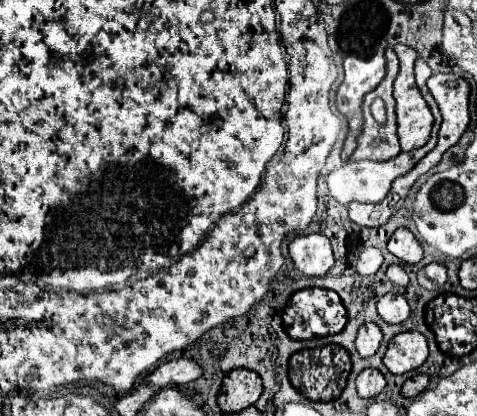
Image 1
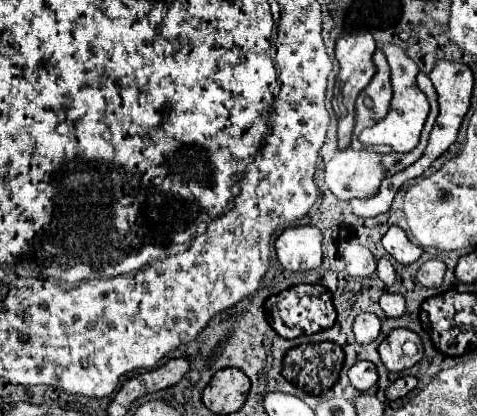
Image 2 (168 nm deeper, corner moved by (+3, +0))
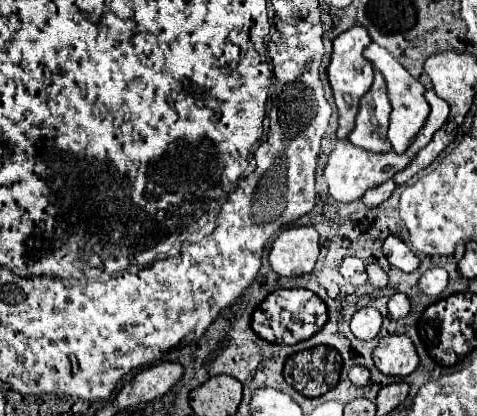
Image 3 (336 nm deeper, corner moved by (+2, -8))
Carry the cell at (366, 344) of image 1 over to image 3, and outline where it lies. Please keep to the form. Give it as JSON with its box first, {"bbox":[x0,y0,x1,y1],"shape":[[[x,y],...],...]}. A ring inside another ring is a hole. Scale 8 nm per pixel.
{"bbox":[352,308,382,340],"shape":[[[360,308],[354,316],[352,316],[352,334],[358,338],[358,340],[372,340],[376,338],[376,334],[380,332],[382,328],[382,316],[378,310],[374,308]]]}

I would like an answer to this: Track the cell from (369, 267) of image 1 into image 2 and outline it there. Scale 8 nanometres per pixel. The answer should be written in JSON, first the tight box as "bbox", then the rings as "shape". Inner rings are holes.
{"bbox":[343,244,375,278],"shape":[[[353,244],[347,246],[343,258],[345,258],[347,272],[355,278],[365,278],[375,272],[375,258],[365,246],[353,246]]]}

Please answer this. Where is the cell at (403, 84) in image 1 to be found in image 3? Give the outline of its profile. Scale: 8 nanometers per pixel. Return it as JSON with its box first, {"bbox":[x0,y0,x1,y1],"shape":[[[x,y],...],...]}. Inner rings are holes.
{"bbox":[366,44,430,152],"shape":[[[370,44],[366,50],[366,58],[374,64],[374,68],[378,68],[384,78],[386,78],[386,86],[388,86],[388,98],[392,104],[392,114],[390,114],[390,128],[388,128],[388,142],[392,144],[394,152],[406,152],[406,148],[410,148],[414,136],[422,130],[422,124],[426,122],[426,116],[430,112],[428,102],[424,100],[424,86],[410,76],[410,72],[406,72],[406,68],[382,46],[378,44]]]}

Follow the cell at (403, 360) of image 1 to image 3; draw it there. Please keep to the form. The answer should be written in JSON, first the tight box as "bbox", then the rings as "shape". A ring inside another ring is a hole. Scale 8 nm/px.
{"bbox":[372,336,420,376],"shape":[[[384,336],[372,358],[376,368],[388,376],[408,376],[420,364],[416,348],[408,336]]]}

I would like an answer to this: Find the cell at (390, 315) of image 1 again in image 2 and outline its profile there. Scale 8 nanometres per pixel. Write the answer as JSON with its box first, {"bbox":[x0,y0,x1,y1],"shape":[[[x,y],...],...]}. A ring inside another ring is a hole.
{"bbox":[379,292,405,316],"shape":[[[399,292],[397,294],[383,294],[379,304],[387,316],[403,316],[405,314],[405,298]]]}

